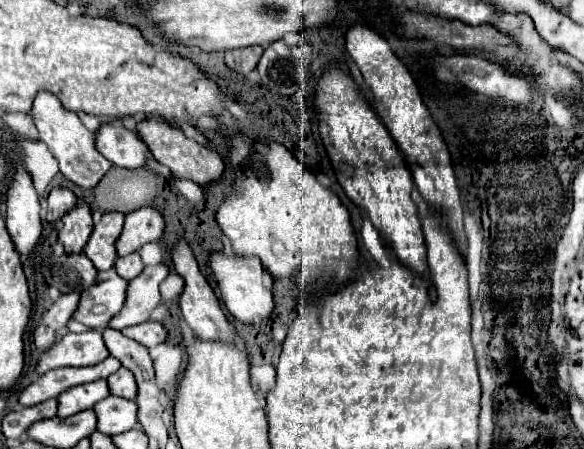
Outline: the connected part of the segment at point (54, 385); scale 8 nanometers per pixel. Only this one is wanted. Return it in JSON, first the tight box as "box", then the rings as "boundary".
{"box":[20,357,122,407],"boundary":[[[108,357],[102,363],[90,365],[90,367],[62,367],[62,369],[48,371],[46,375],[40,377],[40,381],[30,383],[20,393],[20,403],[26,407],[38,405],[46,399],[58,397],[60,393],[64,393],[66,389],[72,389],[76,385],[84,385],[84,383],[90,383],[96,379],[108,379],[120,367],[122,365],[116,357]]]}

